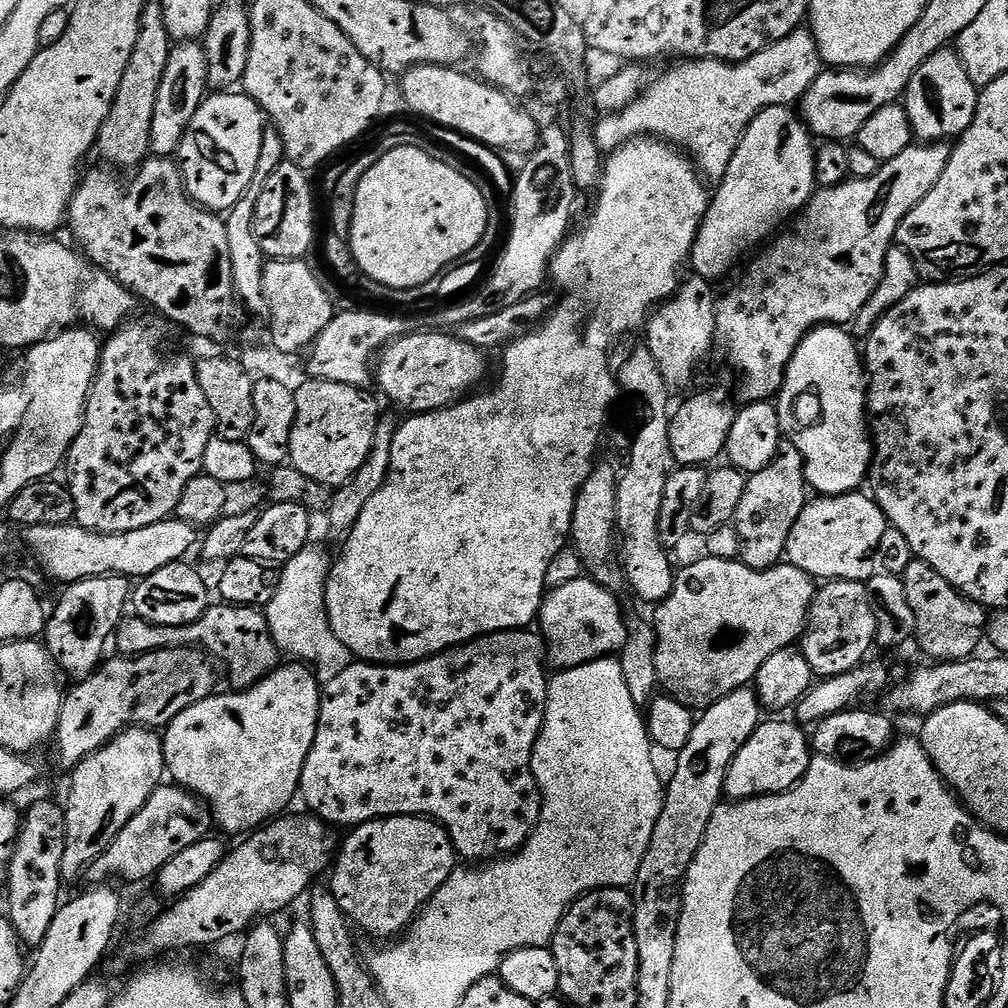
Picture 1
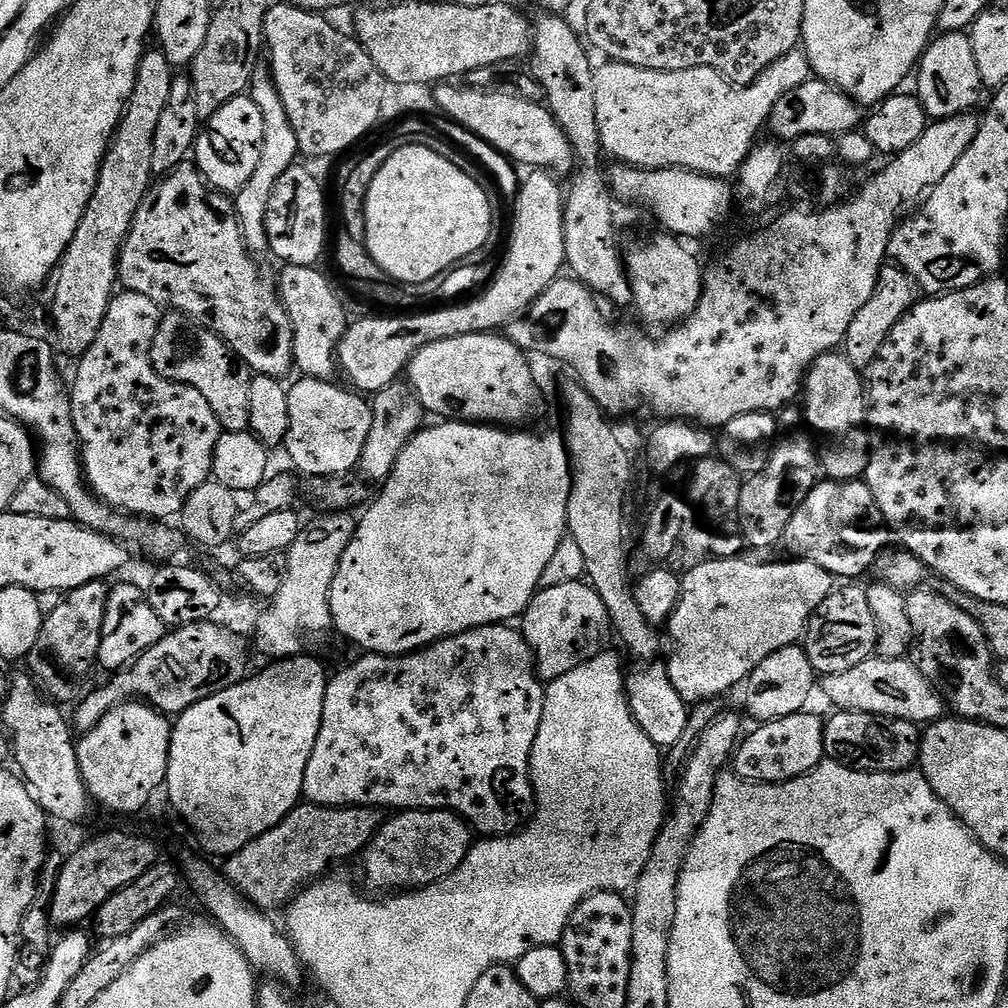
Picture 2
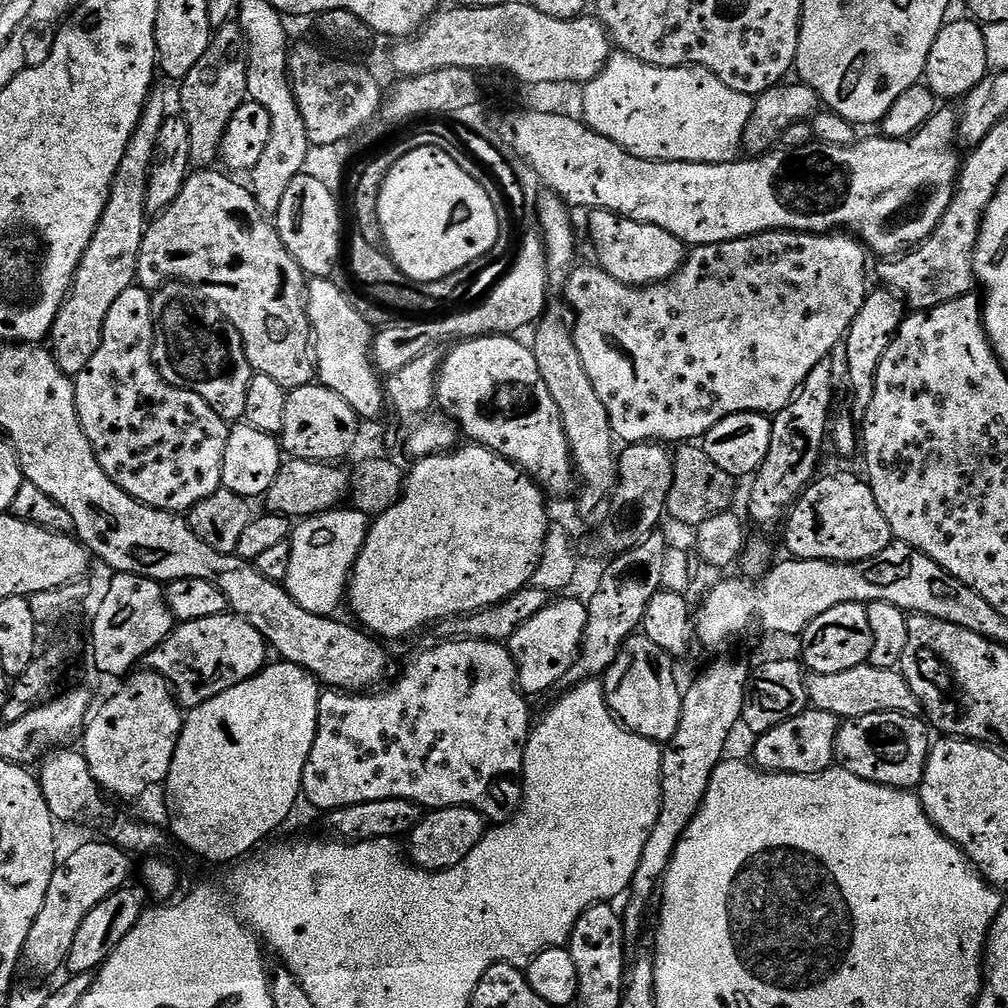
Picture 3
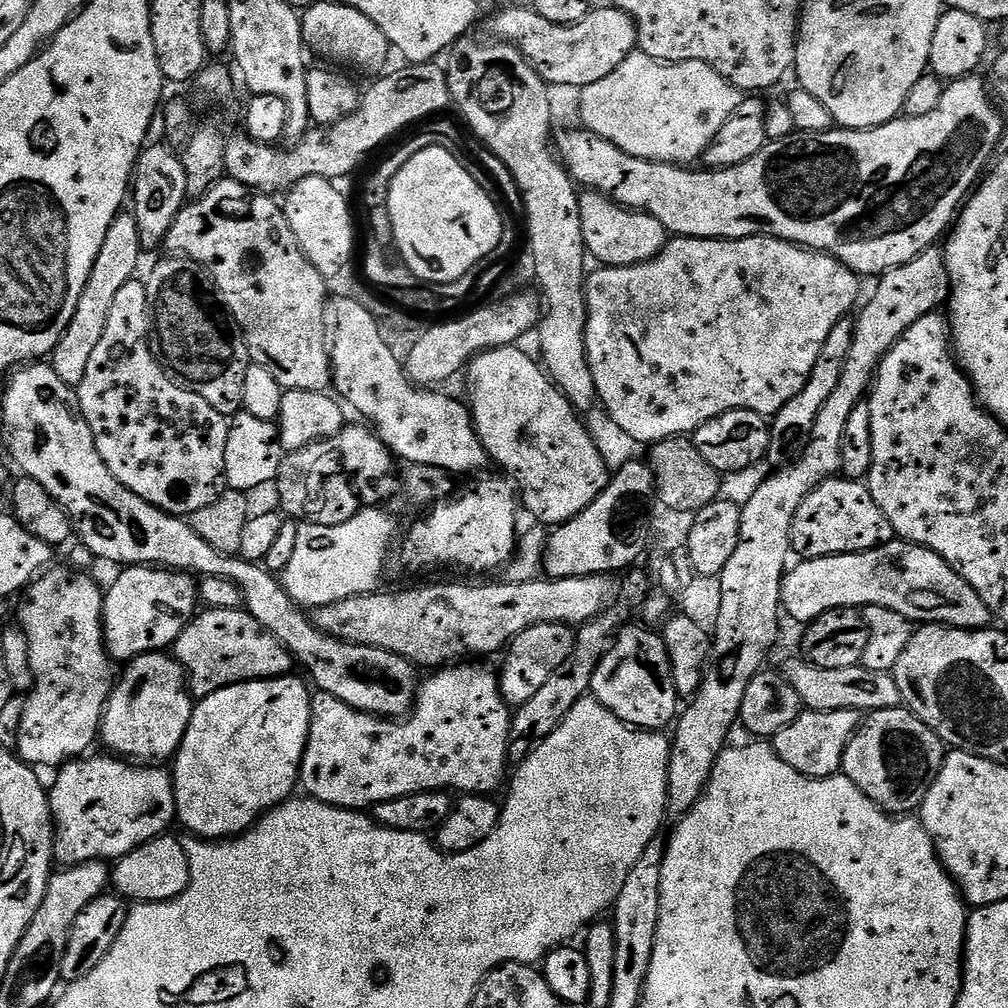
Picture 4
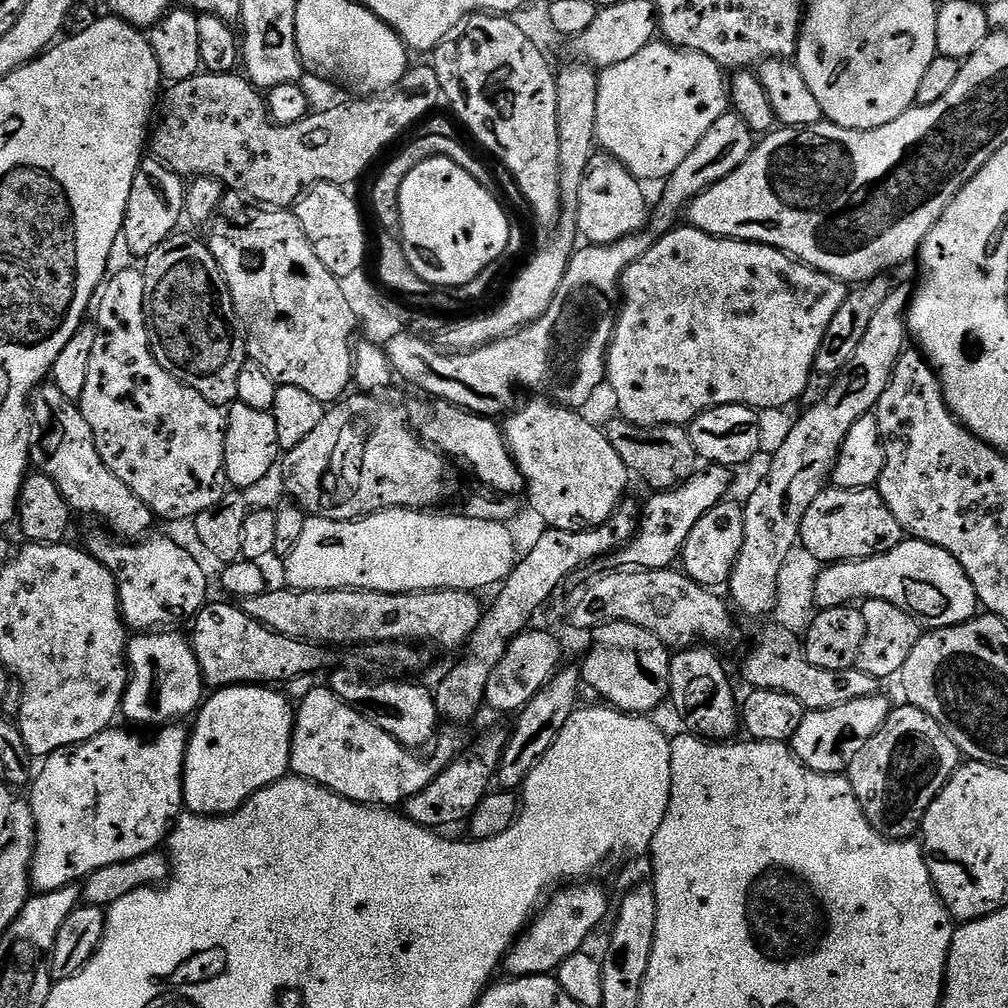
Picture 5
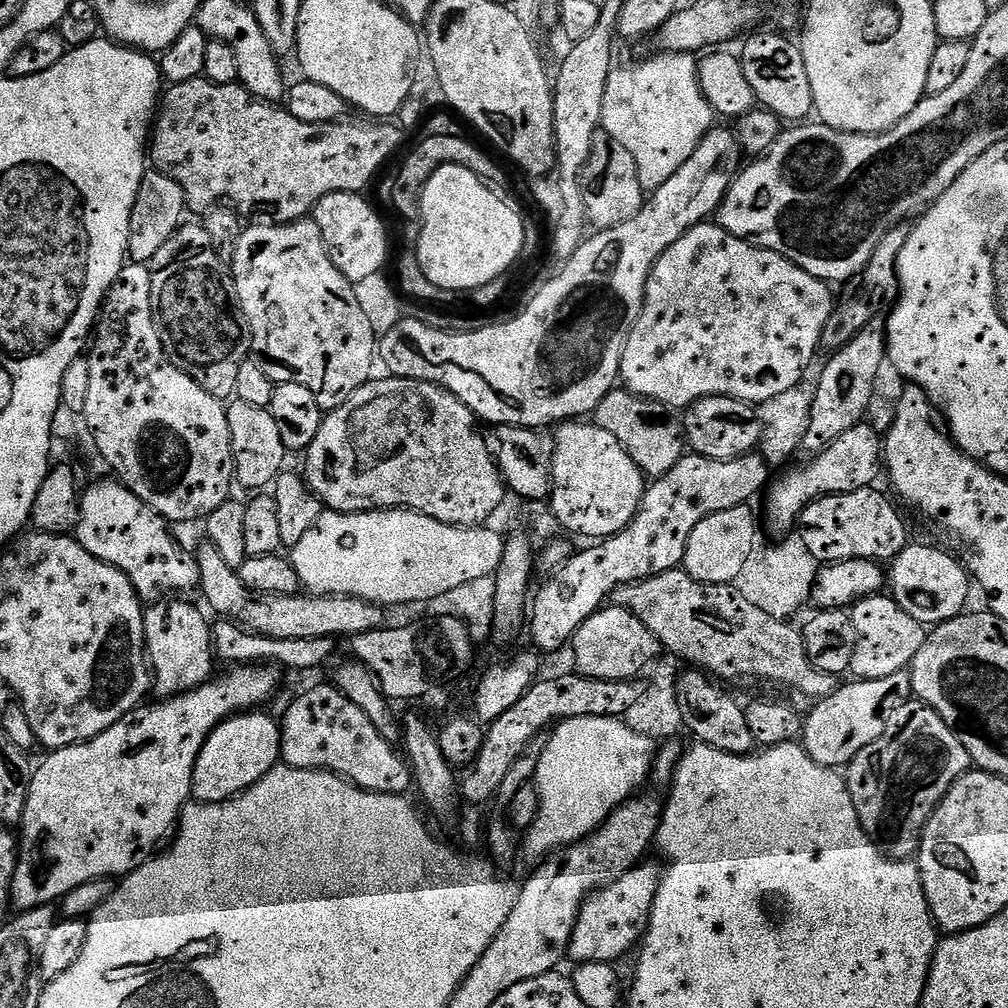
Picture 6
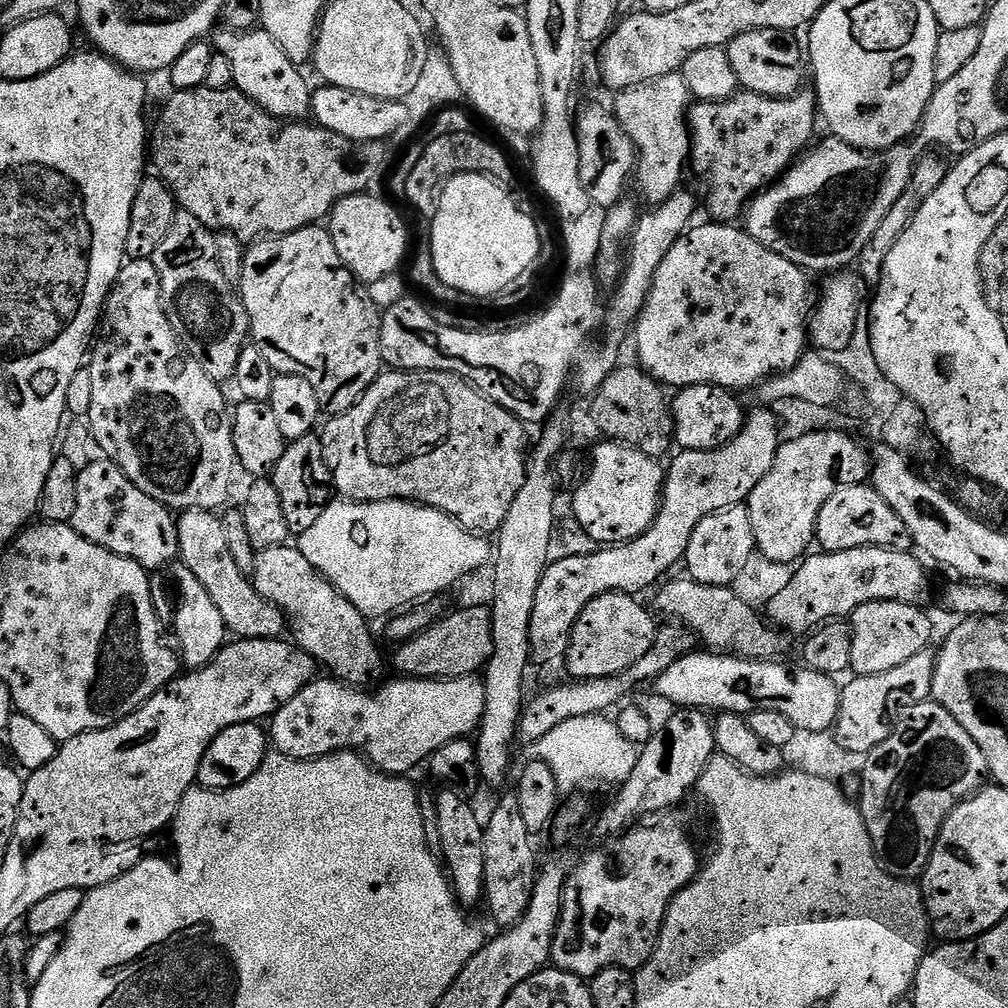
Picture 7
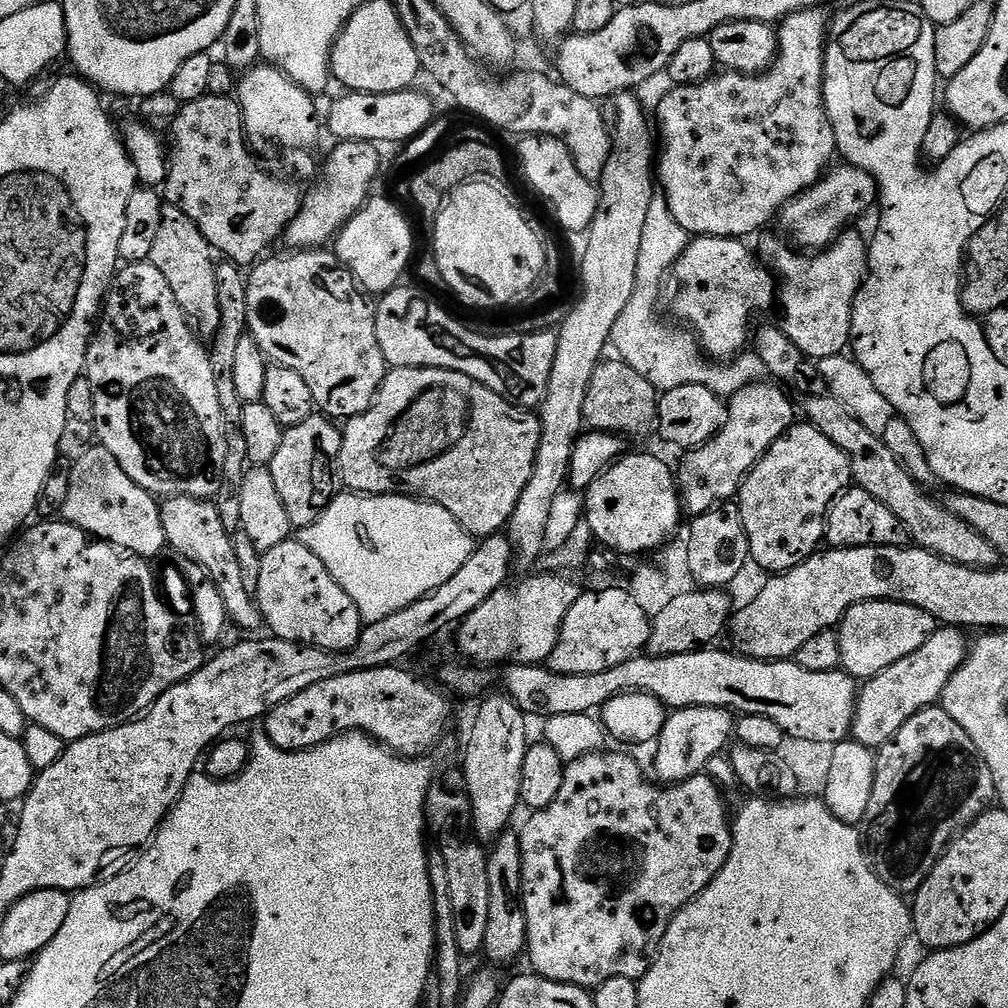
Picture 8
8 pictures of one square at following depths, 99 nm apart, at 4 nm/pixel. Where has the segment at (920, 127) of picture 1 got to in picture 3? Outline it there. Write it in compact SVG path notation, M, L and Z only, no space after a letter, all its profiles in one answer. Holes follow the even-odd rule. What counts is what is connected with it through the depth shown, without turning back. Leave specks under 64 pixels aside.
M949 19L938 34L938 38L934 38L934 46L930 46L930 58L926 62L924 80L931 92L944 102L956 99L959 101L967 96L990 71L983 27L975 19L967 19Z

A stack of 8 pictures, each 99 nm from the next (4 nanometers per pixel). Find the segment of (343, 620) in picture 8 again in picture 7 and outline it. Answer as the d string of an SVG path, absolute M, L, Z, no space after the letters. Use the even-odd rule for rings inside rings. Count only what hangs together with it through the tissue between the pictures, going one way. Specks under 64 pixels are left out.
M299 547L259 549L250 579L252 585L256 587L256 592L262 594L262 598L268 604L273 604L284 616L287 631L290 636L292 632L291 639L296 647L313 656L321 669L329 668L332 671L329 673L335 679L349 684L351 688L367 689L369 686L375 685L385 675L385 673L383 674L384 664L380 661L380 652L376 649L376 640L372 637L371 630L368 629L369 621L319 570L310 566L310 562L306 562Z

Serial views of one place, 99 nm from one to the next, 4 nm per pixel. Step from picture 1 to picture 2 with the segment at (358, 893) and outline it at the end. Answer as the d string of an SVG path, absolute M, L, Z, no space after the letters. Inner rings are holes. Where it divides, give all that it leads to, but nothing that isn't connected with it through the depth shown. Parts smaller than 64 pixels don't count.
M404 810L393 820L385 819L375 838L362 853L364 876L372 888L388 887L388 890L415 890L438 882L462 866L466 854L474 843L474 833L467 822L454 812L447 810Z

